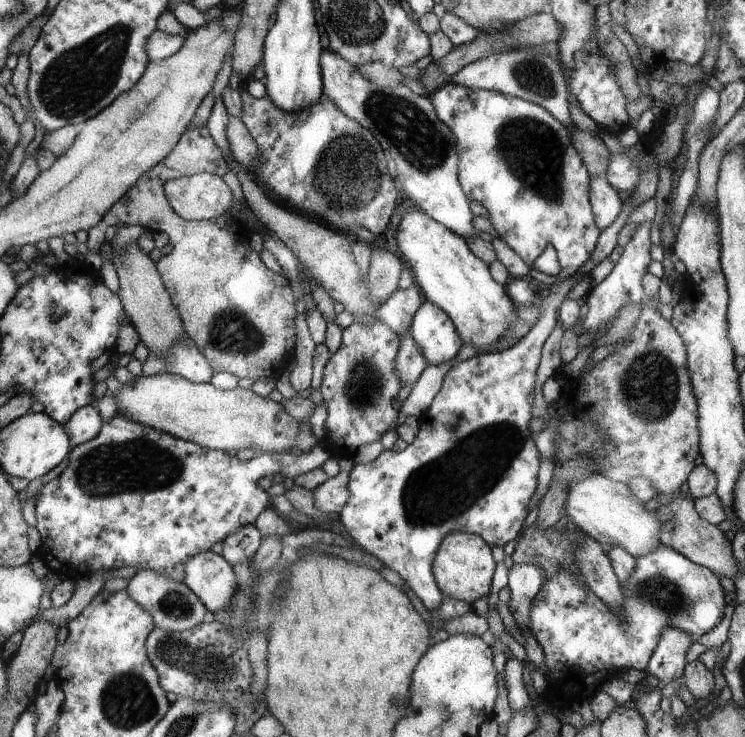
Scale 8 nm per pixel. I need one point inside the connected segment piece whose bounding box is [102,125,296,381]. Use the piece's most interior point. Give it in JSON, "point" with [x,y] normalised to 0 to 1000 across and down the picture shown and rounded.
{"point":[322,426]}

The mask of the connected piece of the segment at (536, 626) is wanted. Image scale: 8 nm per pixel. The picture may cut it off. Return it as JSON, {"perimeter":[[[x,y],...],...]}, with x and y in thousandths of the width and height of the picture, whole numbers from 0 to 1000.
{"perimeter":[[[894,735],[881,741],[875,752],[856,754],[852,760],[854,771],[836,795],[842,821],[830,828],[819,828],[804,807],[793,802],[787,792],[780,791],[779,786],[774,786],[772,779],[765,779],[762,773],[752,773],[752,779],[741,782],[728,794],[711,822],[709,853],[726,874],[733,890],[730,901],[736,913],[733,915],[736,932],[744,931],[744,927],[754,920],[781,917],[781,912],[795,915],[797,928],[805,928],[808,915],[803,912],[811,912],[821,921],[821,917],[830,919],[830,915],[840,906],[866,910],[875,886],[885,875],[886,864],[895,852],[918,855],[921,860],[929,863],[932,871],[936,871],[940,863],[953,858],[953,852],[969,844],[974,817],[972,817],[972,801],[960,775],[930,764],[928,758],[897,741]]]}

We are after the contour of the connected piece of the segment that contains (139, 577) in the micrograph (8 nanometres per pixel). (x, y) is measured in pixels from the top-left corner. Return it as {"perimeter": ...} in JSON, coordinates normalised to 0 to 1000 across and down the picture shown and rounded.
{"perimeter":[[[188,773],[176,784],[172,795],[168,798],[193,828],[208,840],[208,852],[236,858],[236,860],[250,859],[274,845],[278,824],[266,807],[248,791],[234,790],[231,784],[215,779],[208,773]]]}

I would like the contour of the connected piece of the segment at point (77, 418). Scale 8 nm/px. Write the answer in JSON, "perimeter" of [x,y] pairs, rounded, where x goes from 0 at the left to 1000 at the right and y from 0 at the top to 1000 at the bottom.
{"perimeter":[[[123,548],[102,556],[94,570],[85,578],[90,579],[91,589],[95,590],[97,605],[99,607],[129,594],[134,589],[134,582],[138,581],[138,571],[137,566],[134,566],[134,558],[128,548]]]}

